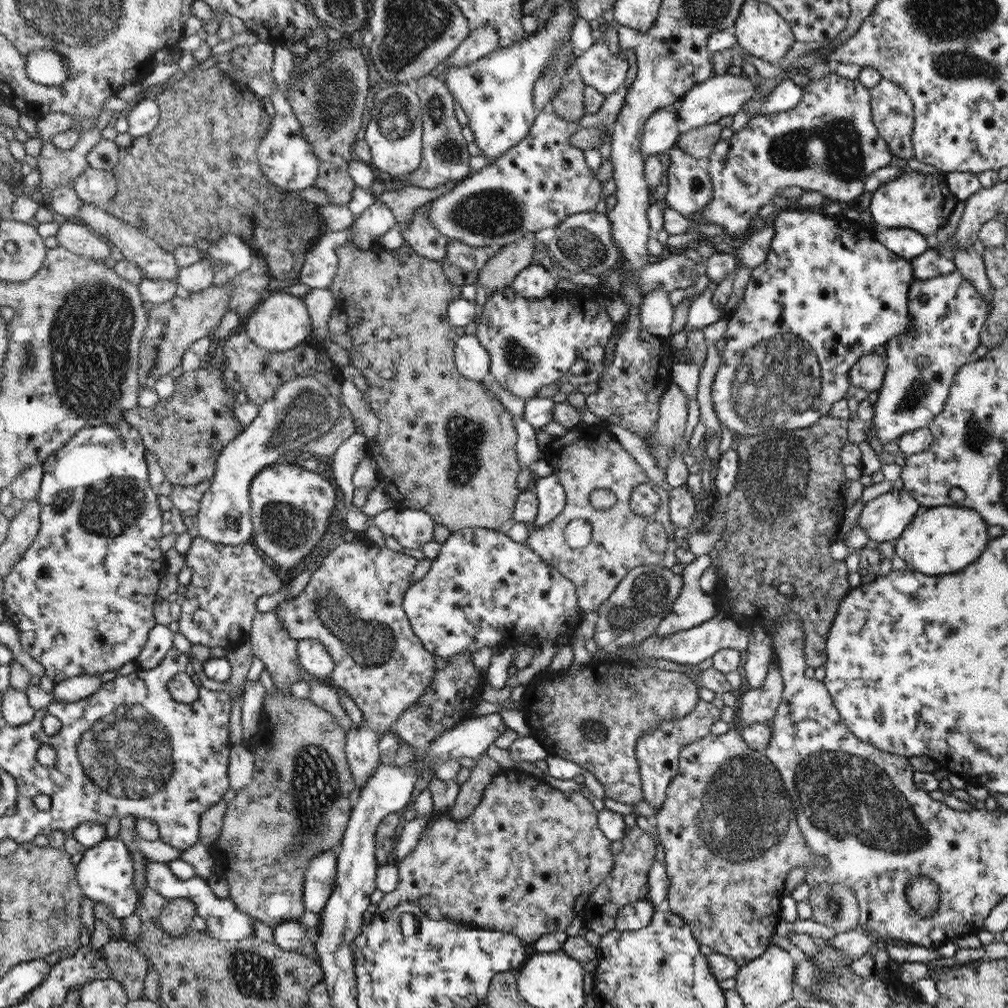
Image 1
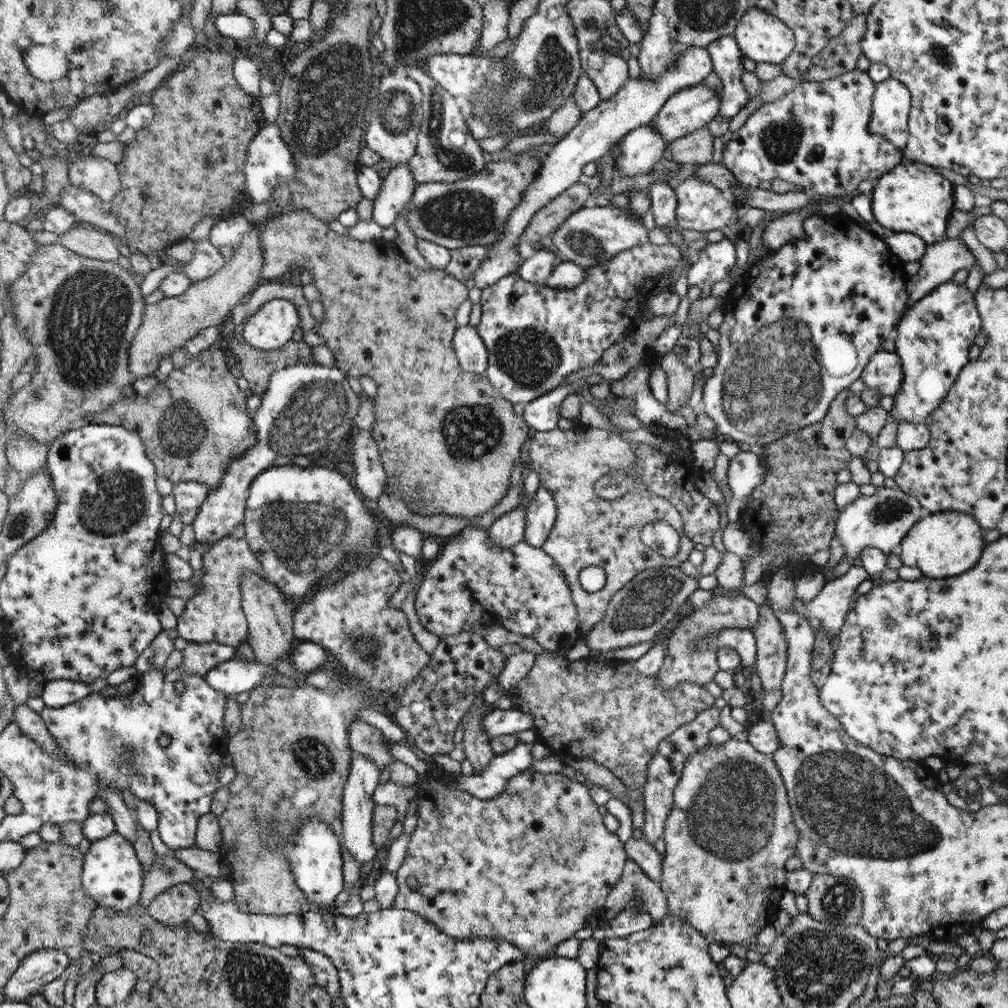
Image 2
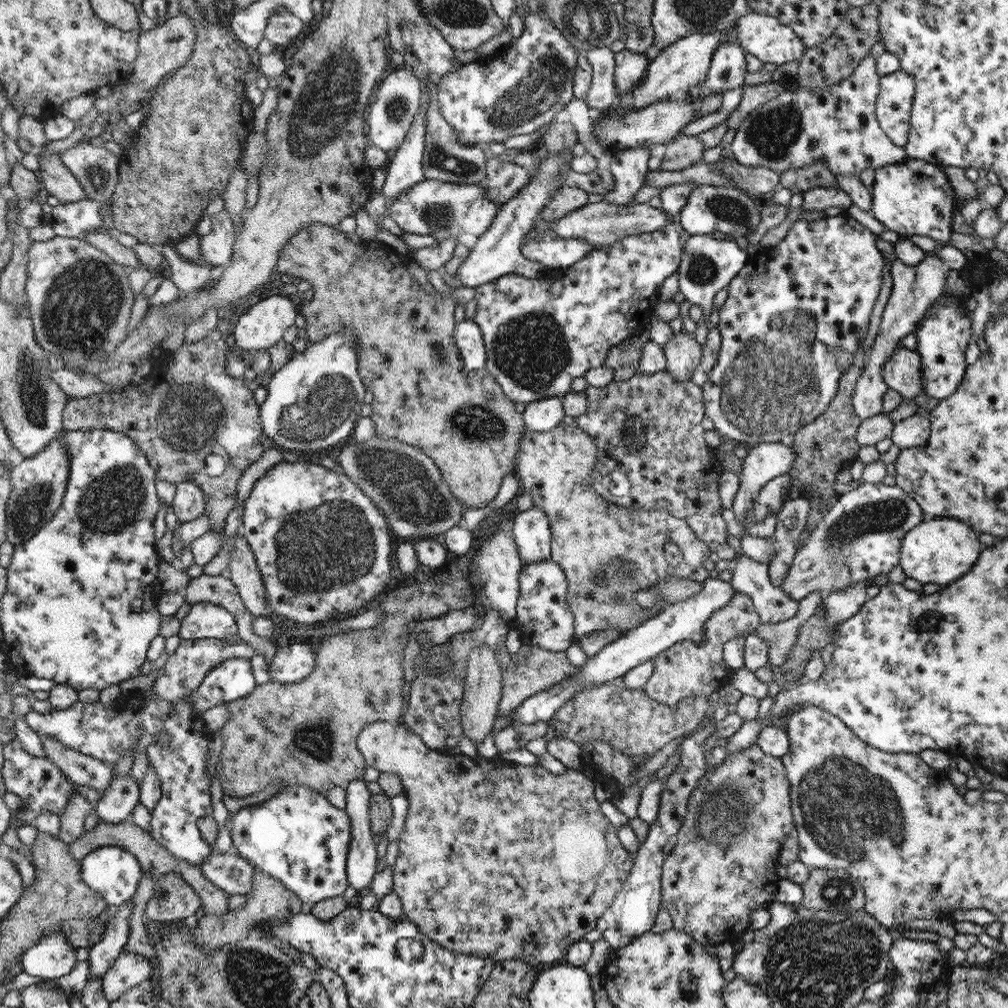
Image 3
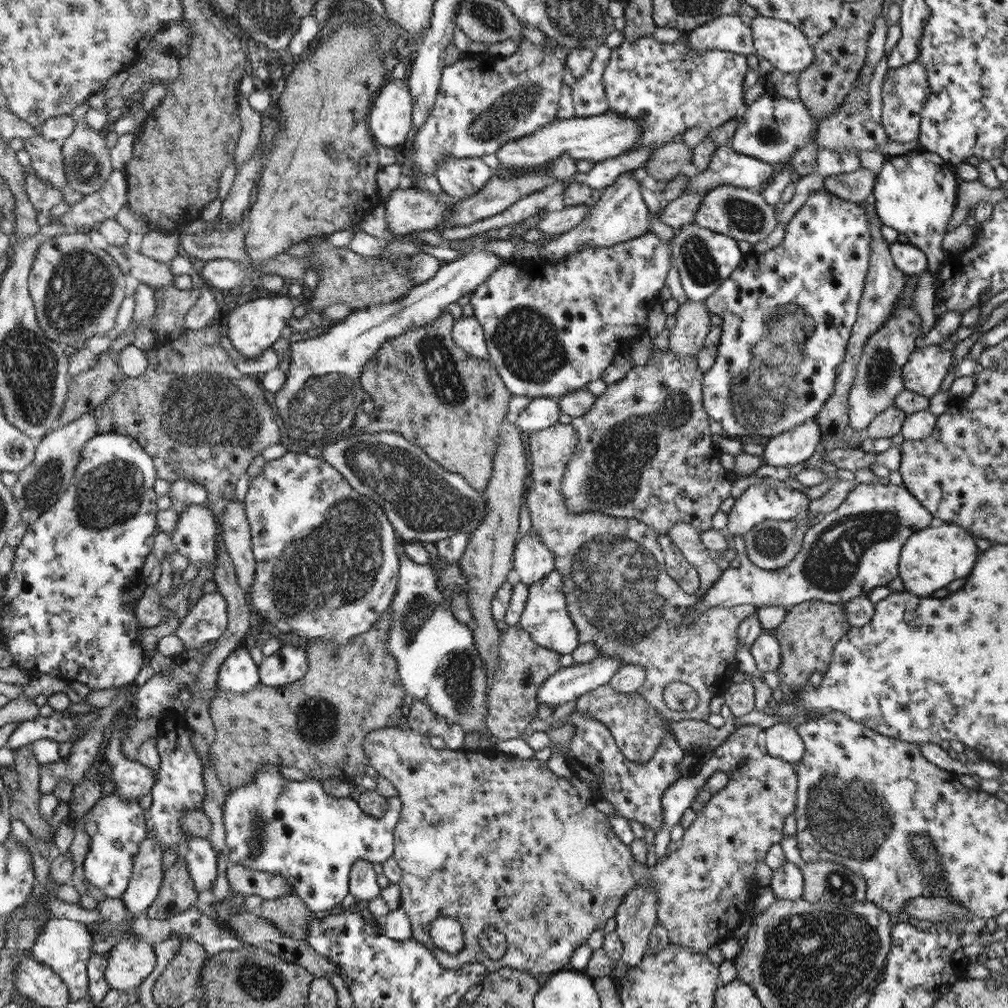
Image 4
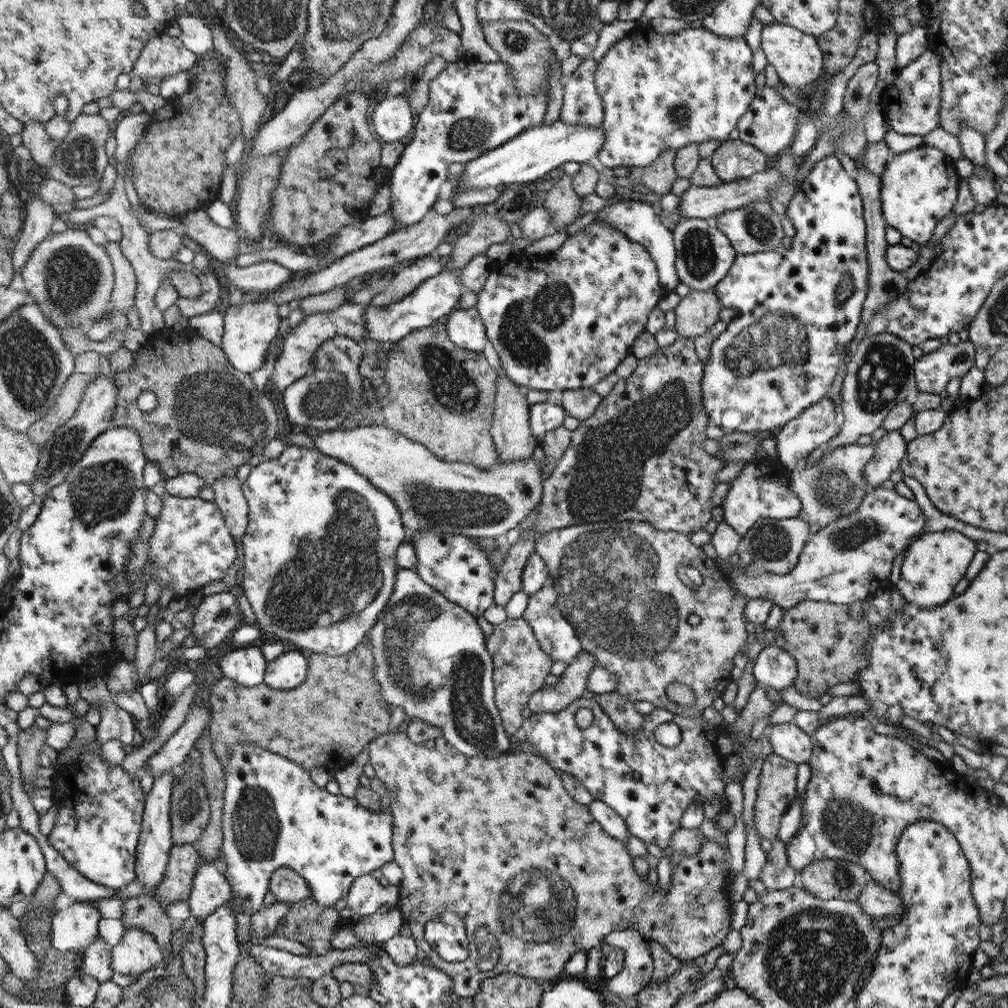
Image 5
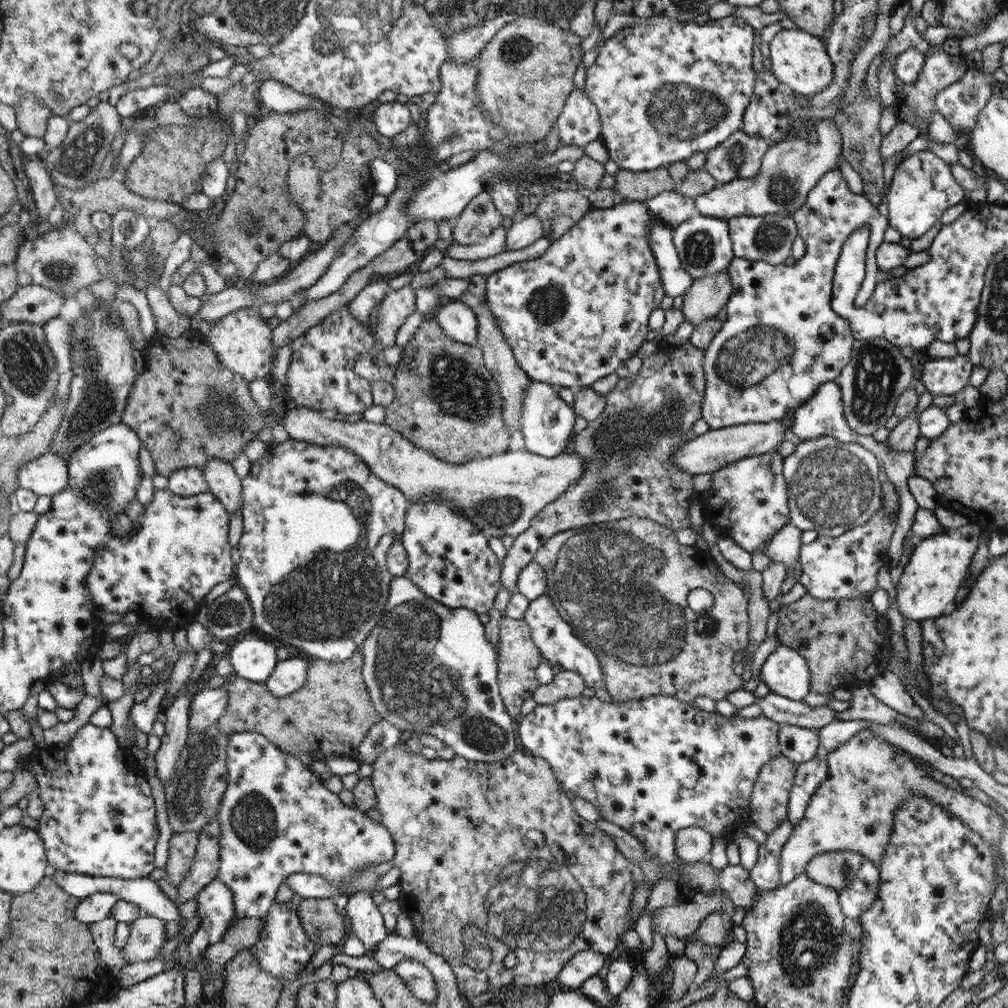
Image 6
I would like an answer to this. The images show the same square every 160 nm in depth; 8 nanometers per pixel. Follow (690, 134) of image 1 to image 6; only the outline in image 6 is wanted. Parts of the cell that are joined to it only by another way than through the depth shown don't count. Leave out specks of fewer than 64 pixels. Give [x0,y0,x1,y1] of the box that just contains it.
[614,167,674,200]

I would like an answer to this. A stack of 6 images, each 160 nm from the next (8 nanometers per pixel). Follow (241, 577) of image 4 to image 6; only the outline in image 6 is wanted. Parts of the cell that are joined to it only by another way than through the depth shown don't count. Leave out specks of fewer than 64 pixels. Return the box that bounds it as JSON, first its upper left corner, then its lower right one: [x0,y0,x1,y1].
[202,458,243,513]

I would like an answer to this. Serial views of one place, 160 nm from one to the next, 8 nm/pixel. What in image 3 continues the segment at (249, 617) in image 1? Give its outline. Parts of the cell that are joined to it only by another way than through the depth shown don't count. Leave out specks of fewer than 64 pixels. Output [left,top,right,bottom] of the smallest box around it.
[178,601,238,640]

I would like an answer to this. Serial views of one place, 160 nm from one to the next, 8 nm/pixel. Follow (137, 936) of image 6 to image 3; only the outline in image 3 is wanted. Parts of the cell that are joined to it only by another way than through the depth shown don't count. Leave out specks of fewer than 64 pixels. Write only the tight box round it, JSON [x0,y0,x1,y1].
[101,951,152,1000]

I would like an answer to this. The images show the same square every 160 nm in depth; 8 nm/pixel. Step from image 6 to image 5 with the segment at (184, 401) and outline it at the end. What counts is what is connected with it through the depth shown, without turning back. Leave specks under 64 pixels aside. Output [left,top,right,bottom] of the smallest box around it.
[113,332,278,485]

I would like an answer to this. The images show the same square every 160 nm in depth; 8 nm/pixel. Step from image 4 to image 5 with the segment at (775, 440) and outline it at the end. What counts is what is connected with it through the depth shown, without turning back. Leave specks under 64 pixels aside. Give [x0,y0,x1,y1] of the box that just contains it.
[776,396,838,470]

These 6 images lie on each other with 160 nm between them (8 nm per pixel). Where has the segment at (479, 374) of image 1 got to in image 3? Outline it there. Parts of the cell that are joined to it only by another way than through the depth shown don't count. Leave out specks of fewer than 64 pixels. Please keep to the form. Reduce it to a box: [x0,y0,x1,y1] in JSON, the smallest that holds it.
[455,319,487,370]

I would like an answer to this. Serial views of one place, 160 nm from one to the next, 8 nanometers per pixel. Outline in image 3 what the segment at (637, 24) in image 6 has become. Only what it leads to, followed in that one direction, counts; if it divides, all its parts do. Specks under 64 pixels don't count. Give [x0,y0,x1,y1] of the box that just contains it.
[615,41,746,110]

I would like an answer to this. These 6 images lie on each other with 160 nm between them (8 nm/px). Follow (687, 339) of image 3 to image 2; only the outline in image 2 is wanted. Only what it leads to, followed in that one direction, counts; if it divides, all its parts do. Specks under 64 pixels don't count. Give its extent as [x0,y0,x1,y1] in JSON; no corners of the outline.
[661,351,695,415]

